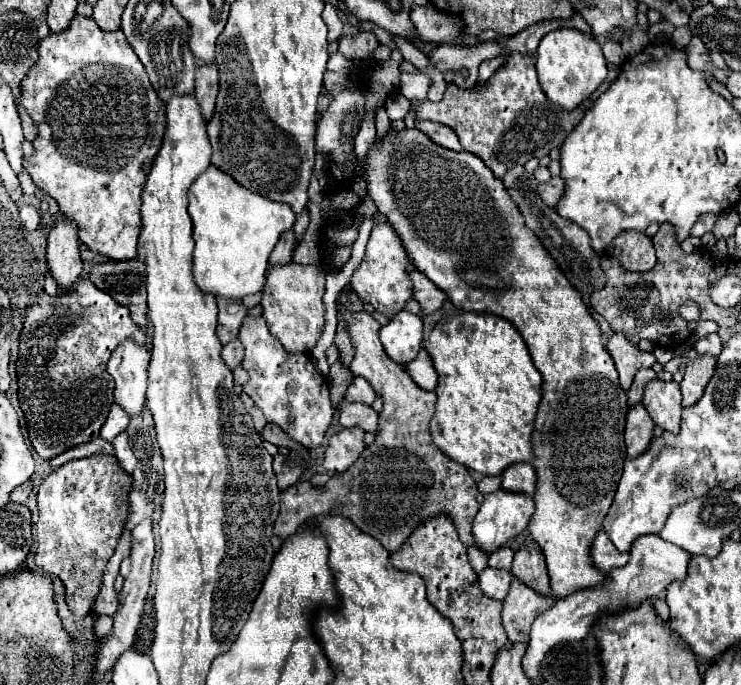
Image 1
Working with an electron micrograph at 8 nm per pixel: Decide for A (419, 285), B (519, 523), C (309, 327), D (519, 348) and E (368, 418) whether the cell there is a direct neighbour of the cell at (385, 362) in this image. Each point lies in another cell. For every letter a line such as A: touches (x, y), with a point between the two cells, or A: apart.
A: apart
B: touches (472, 524)
C: apart
D: touches (436, 444)
E: touches (377, 423)

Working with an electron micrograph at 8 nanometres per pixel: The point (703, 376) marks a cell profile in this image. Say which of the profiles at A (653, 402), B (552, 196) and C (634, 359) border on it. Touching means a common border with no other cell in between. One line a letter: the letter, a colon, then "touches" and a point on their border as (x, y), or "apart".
A: touches (681, 395)
B: apart
C: apart

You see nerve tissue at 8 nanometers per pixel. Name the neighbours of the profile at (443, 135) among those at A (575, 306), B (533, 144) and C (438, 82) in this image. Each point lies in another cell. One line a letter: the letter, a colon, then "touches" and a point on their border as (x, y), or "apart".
A: touches (435, 141)
B: touches (444, 125)
C: apart

